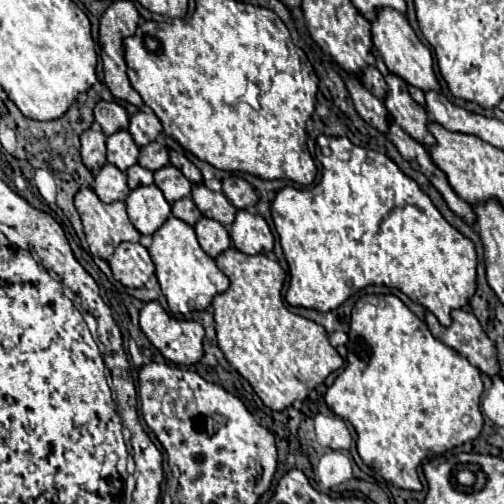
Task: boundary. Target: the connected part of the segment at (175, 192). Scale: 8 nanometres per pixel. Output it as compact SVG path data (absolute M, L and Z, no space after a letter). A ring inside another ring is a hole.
M167 165L155 173L155 185L165 193L169 203L191 195L191 181L173 165Z

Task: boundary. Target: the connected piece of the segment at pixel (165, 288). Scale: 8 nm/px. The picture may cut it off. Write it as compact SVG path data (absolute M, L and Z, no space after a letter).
M169 217L165 225L153 235L149 255L157 267L157 279L163 295L167 297L169 311L175 317L189 317L193 311L205 311L215 295L221 295L229 289L227 275L215 265L199 245L195 229L177 217Z

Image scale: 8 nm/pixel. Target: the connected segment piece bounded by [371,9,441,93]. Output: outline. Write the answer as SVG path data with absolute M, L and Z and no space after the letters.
M381 9L377 19L371 25L371 35L373 35L373 43L377 47L377 51L381 53L387 69L395 75L399 75L401 79L405 79L409 85L419 87L421 91L429 91L429 89L437 89L437 93L441 93L439 81L435 77L433 71L433 61L431 61L431 51L429 47L425 47L419 37L415 35L413 27L409 25L409 21L393 11L393 9Z

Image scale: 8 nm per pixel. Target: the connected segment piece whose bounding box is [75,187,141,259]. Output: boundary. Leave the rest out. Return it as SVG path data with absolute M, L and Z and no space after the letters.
M85 187L85 189L79 189L79 193L75 195L75 207L77 207L79 215L81 215L91 255L97 255L101 259L109 259L119 243L123 243L123 241L137 243L141 239L141 233L131 225L131 221L127 217L127 207L121 201L117 201L117 203L103 203L95 195L93 189Z

